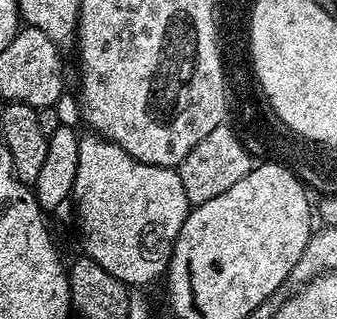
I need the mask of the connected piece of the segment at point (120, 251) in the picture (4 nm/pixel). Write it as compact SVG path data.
M92 132L86 133L87 136L81 136L78 140L78 172L75 173L75 184L72 191L72 201L77 201L77 218L81 221L81 238L85 241L84 253L88 257L94 258L104 270L111 272L111 276L115 276L119 281L125 283L129 288L145 288L141 286L149 286L153 281L164 279L168 268L169 261L173 255L173 245L179 236L179 228L183 228L183 220L190 212L190 204L187 200L187 192L183 192L183 180L179 180L176 169L168 166L152 166L151 164L143 164L139 160L135 160L127 152L123 152L123 148L119 148L119 144L109 142Z

